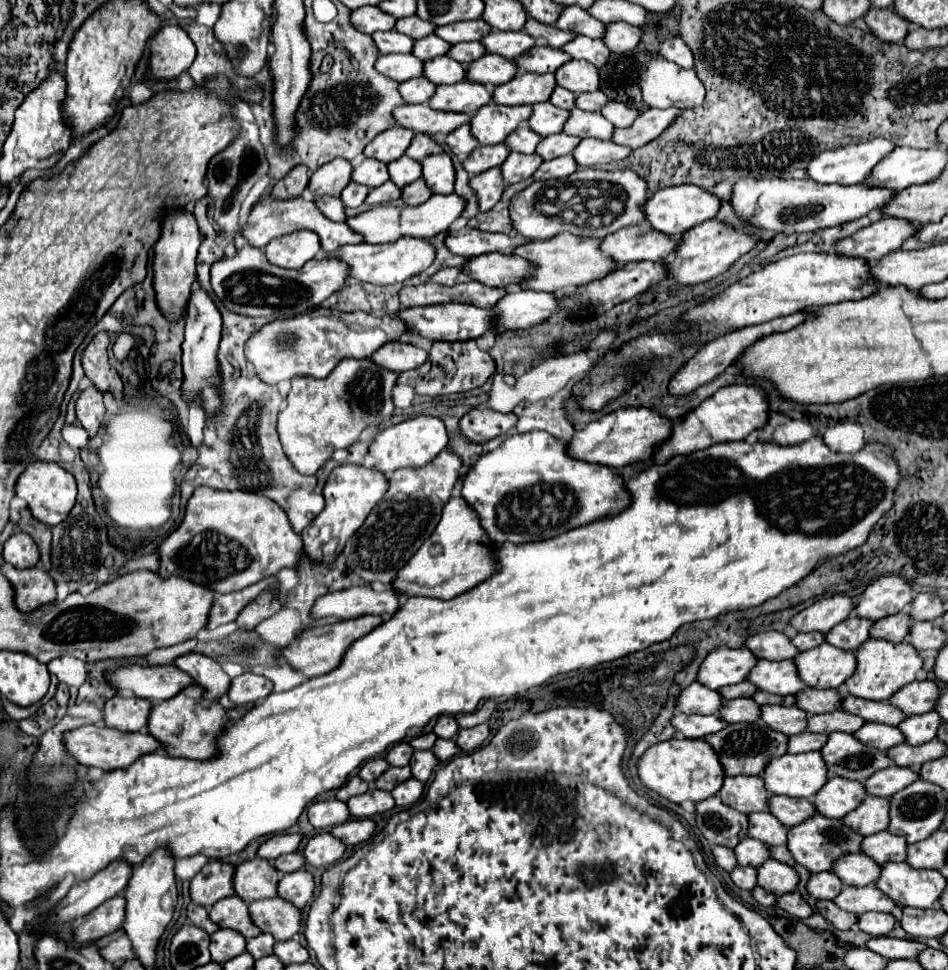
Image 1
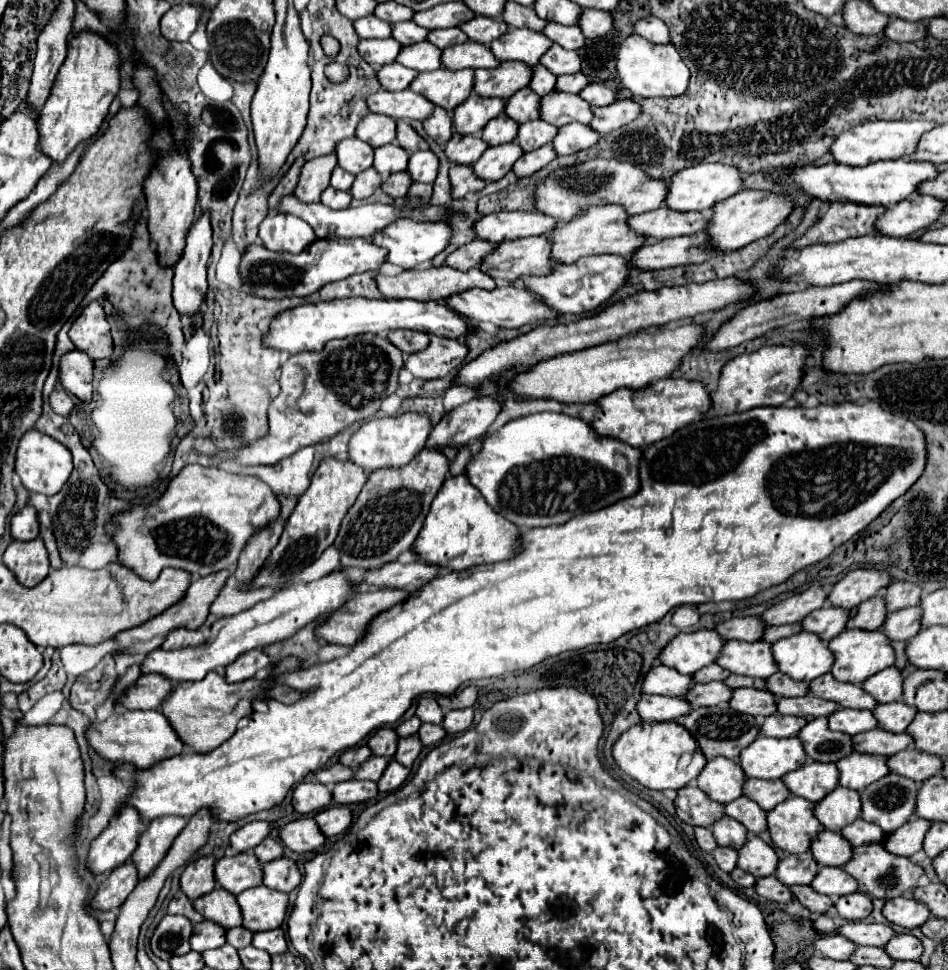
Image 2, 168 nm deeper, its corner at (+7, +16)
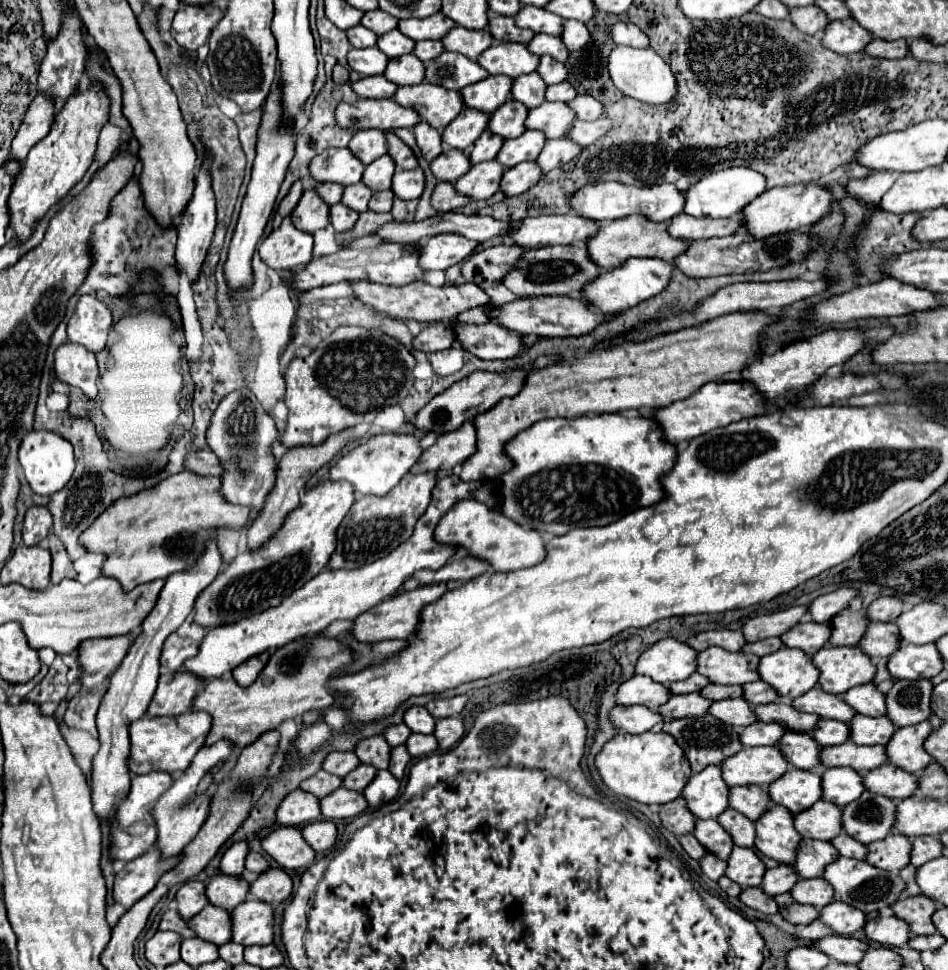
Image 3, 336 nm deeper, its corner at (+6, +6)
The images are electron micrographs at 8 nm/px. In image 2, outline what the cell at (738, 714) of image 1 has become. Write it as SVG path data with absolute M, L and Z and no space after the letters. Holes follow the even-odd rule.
M708 682L708 684L692 684L684 700L692 706L716 706L720 702L728 702L730 696L732 690L724 686L724 682Z

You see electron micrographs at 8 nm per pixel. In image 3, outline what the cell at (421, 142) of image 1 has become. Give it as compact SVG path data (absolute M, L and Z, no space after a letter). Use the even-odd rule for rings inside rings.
M387 132L387 144L389 144L389 156L395 160L399 170L413 170L419 166L413 150L393 132Z

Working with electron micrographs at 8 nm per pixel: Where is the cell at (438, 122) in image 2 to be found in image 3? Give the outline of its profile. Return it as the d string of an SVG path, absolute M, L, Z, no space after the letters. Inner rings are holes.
M425 120L415 126L415 138L417 138L417 144L419 144L423 156L425 156L429 162L435 160L435 158L443 152L441 132L435 130L433 126L429 126Z

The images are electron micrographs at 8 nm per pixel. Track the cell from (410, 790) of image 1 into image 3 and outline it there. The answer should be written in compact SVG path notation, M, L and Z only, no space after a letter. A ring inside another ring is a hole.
M379 770L375 782L371 782L363 794L371 808L379 808L399 796L399 786L401 782L389 770Z

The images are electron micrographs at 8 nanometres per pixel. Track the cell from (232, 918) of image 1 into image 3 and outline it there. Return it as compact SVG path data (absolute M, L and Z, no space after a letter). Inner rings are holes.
M207 904L199 914L195 914L189 922L189 928L203 940L209 940L217 946L231 940L231 912L223 910L219 906Z

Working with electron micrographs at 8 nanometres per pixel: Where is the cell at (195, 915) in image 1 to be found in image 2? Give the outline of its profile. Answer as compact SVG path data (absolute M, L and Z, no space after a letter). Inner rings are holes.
M176 892L174 894L174 898L170 900L170 904L168 904L168 914L180 914L180 916L186 916L192 924L198 924L198 922L202 922L204 918L192 908L192 902L188 900L188 896L184 894L184 892Z

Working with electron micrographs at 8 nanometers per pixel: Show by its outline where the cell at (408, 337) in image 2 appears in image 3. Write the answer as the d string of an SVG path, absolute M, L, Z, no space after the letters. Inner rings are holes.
M437 324L437 326L429 326L425 328L419 336L413 338L413 348L419 352L439 352L445 350L449 346L453 346L455 336L451 330L451 324Z

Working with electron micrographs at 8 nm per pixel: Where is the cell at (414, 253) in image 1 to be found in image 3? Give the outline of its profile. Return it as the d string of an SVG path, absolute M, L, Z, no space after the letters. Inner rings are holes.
M437 234L417 246L419 266L423 270L447 270L469 258L475 246L475 242L469 242L459 234Z

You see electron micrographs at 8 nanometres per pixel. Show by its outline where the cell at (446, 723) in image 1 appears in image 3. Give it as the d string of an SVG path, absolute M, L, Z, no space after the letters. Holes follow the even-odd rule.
M423 706L409 708L405 712L405 724L413 732L421 732L421 734L433 734L433 730L435 730L435 720Z

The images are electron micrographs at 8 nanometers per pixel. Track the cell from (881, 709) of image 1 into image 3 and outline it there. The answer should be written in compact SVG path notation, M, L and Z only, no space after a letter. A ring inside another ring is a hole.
M815 686L807 694L795 698L793 706L801 712L811 712L821 718L833 718L833 720L841 720L841 722L849 722L857 714L841 696L827 694L819 686Z

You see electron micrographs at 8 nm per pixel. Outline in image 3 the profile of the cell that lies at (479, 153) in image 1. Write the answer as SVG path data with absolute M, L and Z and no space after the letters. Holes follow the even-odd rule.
M445 148L443 154L439 154L433 162L431 162L431 170L435 174L437 180L441 182L455 182L461 176L465 176L471 170L471 160L469 154L465 154L463 150L457 148Z

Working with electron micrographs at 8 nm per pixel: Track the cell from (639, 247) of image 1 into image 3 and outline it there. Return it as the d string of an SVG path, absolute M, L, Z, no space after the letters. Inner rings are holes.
M685 212L673 216L667 224L667 232L675 236L685 236L681 240L701 240L701 238L713 238L713 236L729 236L741 226L741 216L731 218L693 218Z

